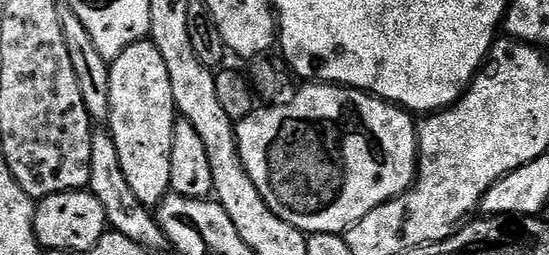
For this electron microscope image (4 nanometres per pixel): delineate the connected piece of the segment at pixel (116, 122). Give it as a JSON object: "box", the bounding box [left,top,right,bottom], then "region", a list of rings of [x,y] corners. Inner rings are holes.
{"box":[106,39,177,206],"region":[[[150,39],[126,47],[126,51],[118,55],[118,59],[110,62],[110,111],[106,125],[118,147],[118,160],[126,174],[126,183],[130,183],[130,191],[134,191],[134,195],[144,206],[159,206],[172,188],[170,147],[174,143],[177,120],[176,100],[174,91],[170,91],[170,75],[166,71],[166,59],[162,59],[162,51],[158,51],[158,47],[154,47]]]}

